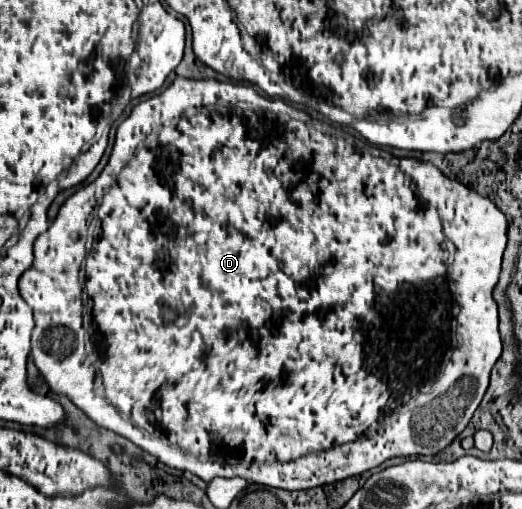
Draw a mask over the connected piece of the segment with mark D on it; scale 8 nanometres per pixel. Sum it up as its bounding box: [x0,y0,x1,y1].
[18,78,506,490]

